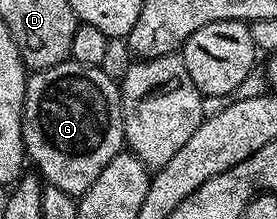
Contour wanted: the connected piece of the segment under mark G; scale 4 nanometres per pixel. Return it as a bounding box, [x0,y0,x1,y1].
[22,60,125,198]

